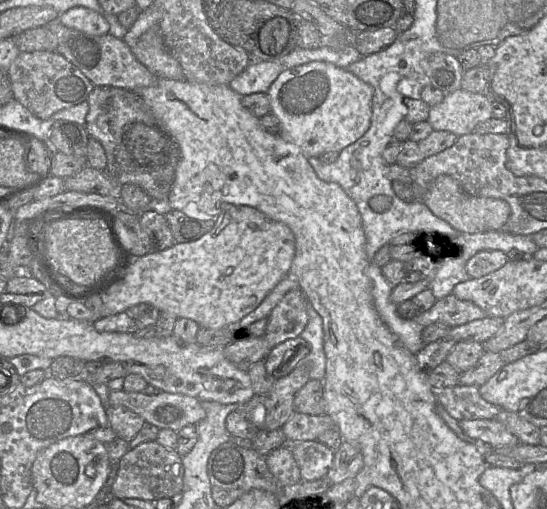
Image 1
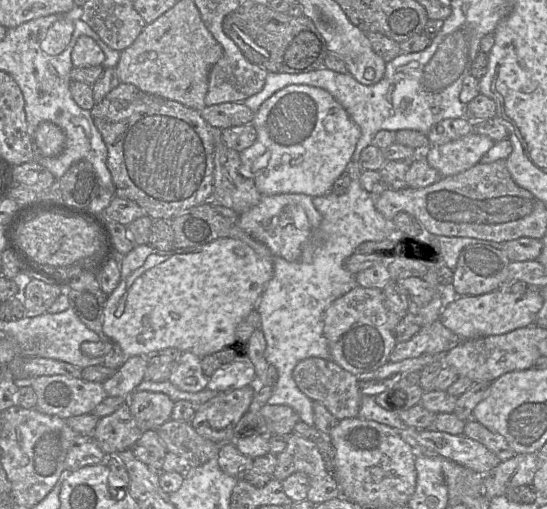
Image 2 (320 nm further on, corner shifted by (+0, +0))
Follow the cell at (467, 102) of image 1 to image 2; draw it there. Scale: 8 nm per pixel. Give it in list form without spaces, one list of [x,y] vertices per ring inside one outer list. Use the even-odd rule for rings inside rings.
[[[472,131],[468,135],[446,144],[430,146],[424,152],[419,152],[419,155],[423,155],[432,168],[437,170],[442,177],[446,177],[459,174],[479,163],[494,143],[487,136]]]

